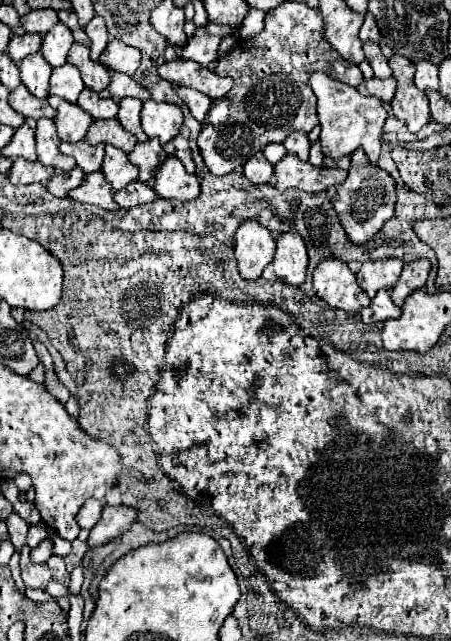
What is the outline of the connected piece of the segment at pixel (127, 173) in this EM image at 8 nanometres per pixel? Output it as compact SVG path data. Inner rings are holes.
M107 144L105 150L107 150L107 154L103 160L101 172L113 190L121 190L137 178L137 166L129 162L129 158L123 150L119 150L111 144Z

